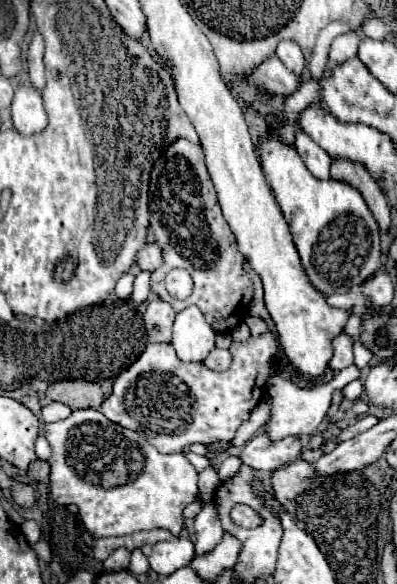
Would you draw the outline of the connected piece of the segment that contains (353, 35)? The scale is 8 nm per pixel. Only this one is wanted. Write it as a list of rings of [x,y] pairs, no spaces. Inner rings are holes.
[[[349,30],[343,36],[337,36],[331,44],[331,52],[329,52],[329,62],[327,68],[323,72],[323,78],[329,78],[333,74],[333,68],[339,66],[345,60],[351,60],[357,56],[357,44],[365,38],[363,30]]]

